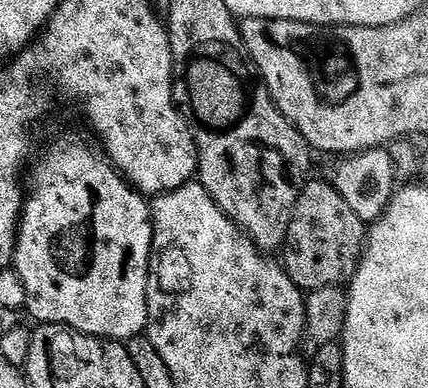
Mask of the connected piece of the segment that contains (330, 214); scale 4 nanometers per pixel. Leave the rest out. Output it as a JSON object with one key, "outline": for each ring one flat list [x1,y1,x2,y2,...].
{"outline":[[310,181,302,188,293,209,293,219,283,247,283,255,285,254,283,269,289,279,303,292,309,292,322,286,344,287,353,281,353,276,357,273,357,265,361,262,366,241,367,223,359,216,355,216,355,212,351,212,347,200,343,200,343,196,339,196,337,189,328,181]]}

